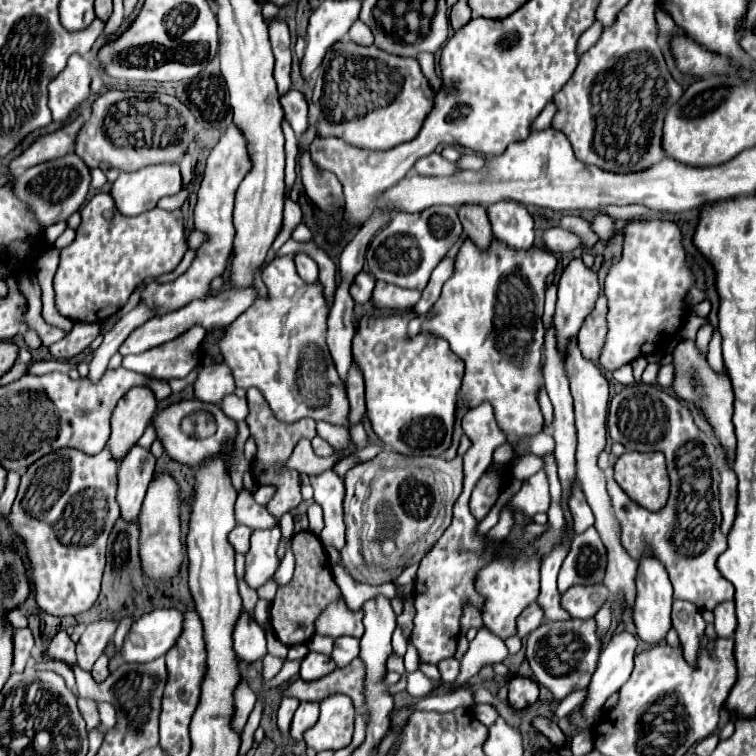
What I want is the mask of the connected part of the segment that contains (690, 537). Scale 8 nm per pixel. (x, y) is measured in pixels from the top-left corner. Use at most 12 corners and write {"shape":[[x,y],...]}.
{"shape":[[658,385],[610,401],[626,451],[662,451],[668,503],[638,507],[607,478],[626,551],[658,559],[674,599],[734,601],[718,451]]}

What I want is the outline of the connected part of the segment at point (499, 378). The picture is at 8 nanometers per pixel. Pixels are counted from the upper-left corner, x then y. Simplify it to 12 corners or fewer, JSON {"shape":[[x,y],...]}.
{"shape":[[464,239],[422,331],[466,363],[514,445],[536,401],[542,245]]}

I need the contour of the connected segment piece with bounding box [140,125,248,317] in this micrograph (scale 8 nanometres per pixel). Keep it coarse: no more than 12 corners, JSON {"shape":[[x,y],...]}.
{"shape":[[232,125],[212,149],[194,207],[206,235],[184,275],[148,283],[162,317],[208,299],[234,253],[234,195],[248,173]]}

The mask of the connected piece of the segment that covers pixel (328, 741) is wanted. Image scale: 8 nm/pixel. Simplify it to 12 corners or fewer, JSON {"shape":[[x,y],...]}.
{"shape":[[344,695],[320,703],[304,733],[314,751],[352,743],[356,709]]}

